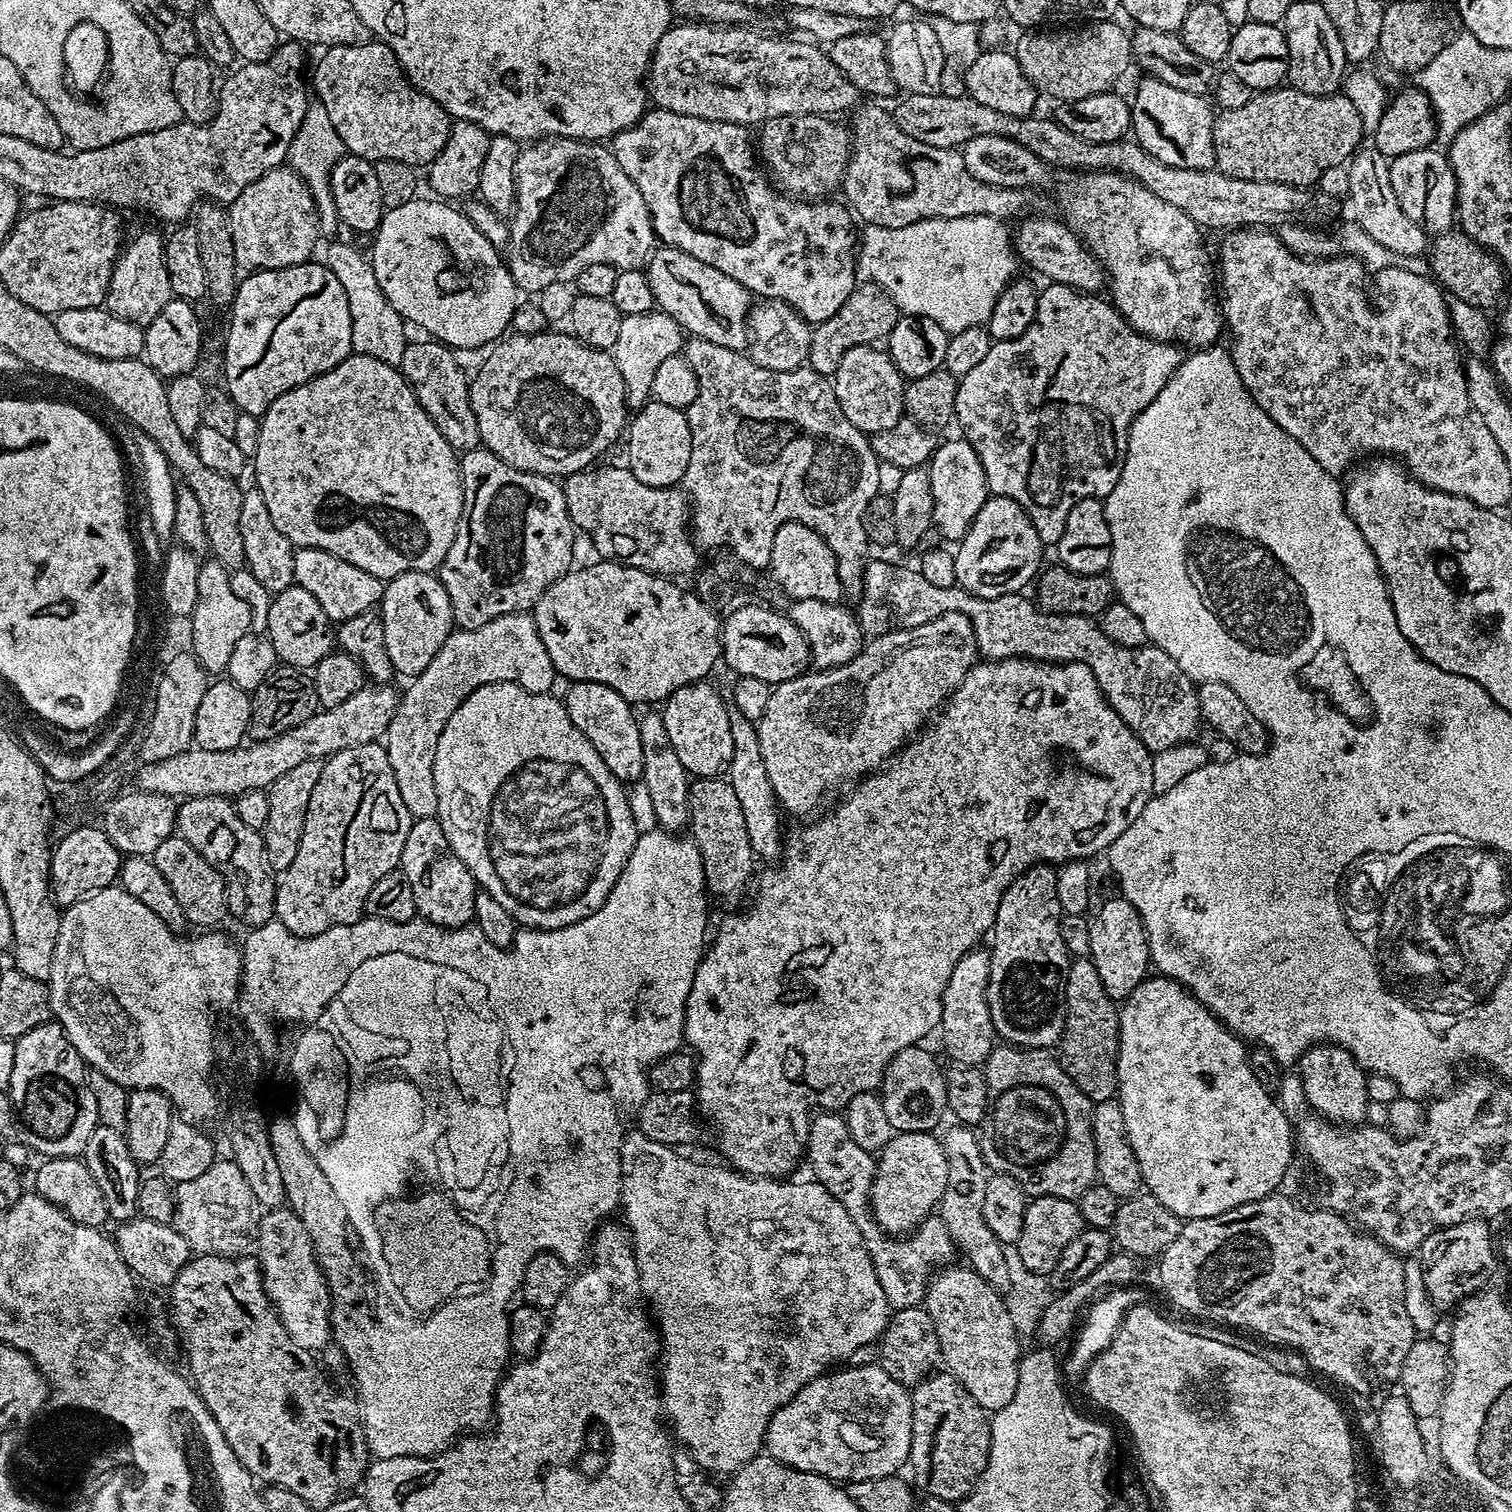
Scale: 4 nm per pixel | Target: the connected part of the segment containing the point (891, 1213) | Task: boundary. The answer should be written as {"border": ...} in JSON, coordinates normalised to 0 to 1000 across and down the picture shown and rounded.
{"border":[[[594,749],[590,755],[581,763],[579,768],[579,782],[577,784],[576,796],[578,797],[578,806],[588,816],[603,816],[608,812],[610,808],[617,804],[626,787],[627,767],[624,756],[618,754],[616,749]]]}

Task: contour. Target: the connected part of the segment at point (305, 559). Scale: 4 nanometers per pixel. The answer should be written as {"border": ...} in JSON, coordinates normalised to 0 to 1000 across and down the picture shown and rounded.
{"border":[[[196,362],[195,366],[195,388],[208,393],[208,396],[210,396],[210,401],[216,403],[218,411],[224,411],[234,409],[234,406],[247,404],[253,397],[255,384],[247,380],[242,380],[242,377],[237,377],[237,374],[212,362]]]}

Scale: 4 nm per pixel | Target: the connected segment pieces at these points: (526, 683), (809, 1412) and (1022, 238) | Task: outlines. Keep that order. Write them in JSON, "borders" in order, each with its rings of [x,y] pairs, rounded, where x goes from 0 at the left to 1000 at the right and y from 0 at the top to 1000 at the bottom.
{"borders":[[[[338,405],[327,409],[327,411],[321,411],[321,414],[300,417],[295,425],[292,425],[292,430],[287,433],[287,438],[284,438],[279,446],[274,447],[271,452],[272,453],[266,458],[265,466],[261,470],[261,475],[258,475],[255,485],[258,507],[261,509],[261,515],[263,517],[266,530],[269,530],[269,536],[271,536],[271,538],[276,542],[288,540],[290,522],[287,522],[287,499],[290,496],[290,488],[292,488],[292,483],[295,483],[295,478],[298,478],[298,472],[300,472],[300,470],[303,470],[303,467],[306,467],[306,464],[308,464],[313,456],[337,451],[345,454],[349,458],[362,459],[364,458],[368,447],[366,438],[364,438],[364,433],[361,433],[361,427],[358,427],[354,409],[349,405]]],[[[581,901],[548,906],[530,917],[522,927],[520,927],[509,938],[507,960],[521,971],[538,974],[554,980],[570,980],[573,978],[591,976],[596,973],[595,970],[598,971],[601,968],[603,931],[601,919],[589,911]]],[[[683,143],[681,146],[675,145],[674,146],[675,151],[671,153],[671,163],[672,169],[675,173],[677,172],[686,180],[688,183],[691,183],[691,186],[696,188],[702,188],[702,189],[708,189],[712,190],[714,193],[719,193],[720,194],[727,194],[728,190],[731,190],[731,181],[730,175],[728,174],[728,171],[722,167],[720,167],[717,161],[709,154],[708,151],[706,148],[702,147],[700,145],[695,146],[693,143]]]]}

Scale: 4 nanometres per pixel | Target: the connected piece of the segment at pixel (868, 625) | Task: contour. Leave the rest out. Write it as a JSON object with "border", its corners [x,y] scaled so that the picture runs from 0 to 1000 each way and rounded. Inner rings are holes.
{"border":[[[575,370],[571,377],[571,388],[568,392],[569,402],[567,409],[569,416],[572,421],[579,422],[585,421],[587,418],[595,418],[597,415],[606,415],[624,405],[638,405],[642,409],[643,416],[646,420],[646,428],[649,435],[655,437],[671,437],[679,435],[689,437],[694,439],[718,439],[721,440],[724,448],[726,448],[728,458],[734,464],[734,467],[747,480],[747,483],[757,491],[760,497],[767,499],[783,492],[791,487],[791,483],[795,481],[793,470],[793,459],[792,453],[768,429],[757,427],[755,429],[745,429],[739,427],[728,415],[723,408],[713,406],[696,405],[688,403],[685,396],[679,394],[669,392],[660,396],[649,396],[642,394],[640,391],[634,388],[631,389],[621,389],[616,385],[612,385],[605,375],[600,376],[598,373],[589,373],[587,370]]]}

